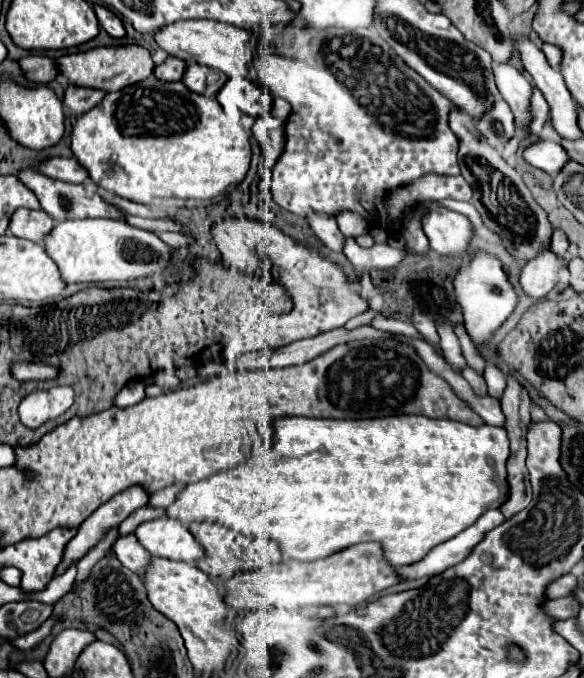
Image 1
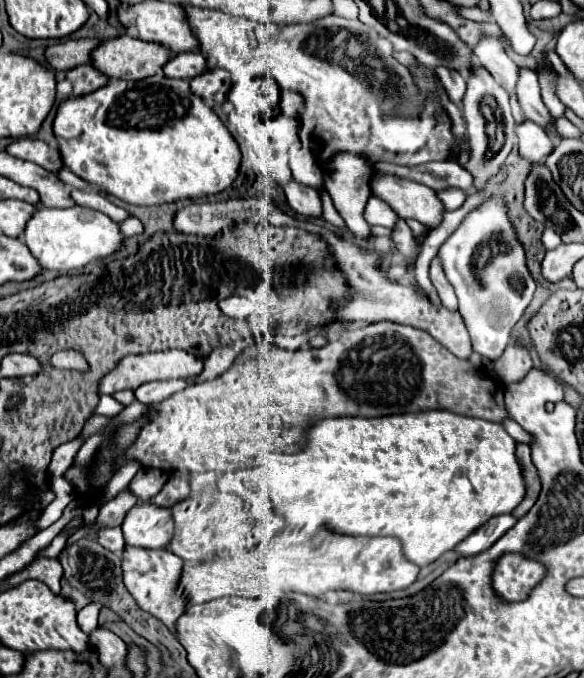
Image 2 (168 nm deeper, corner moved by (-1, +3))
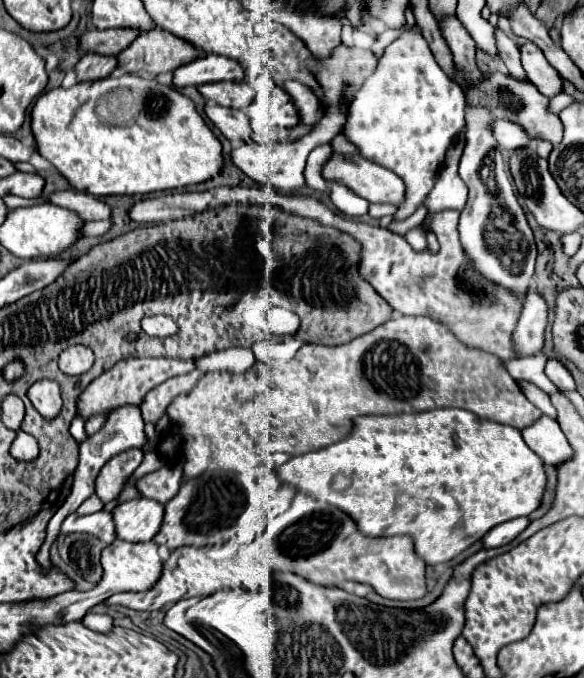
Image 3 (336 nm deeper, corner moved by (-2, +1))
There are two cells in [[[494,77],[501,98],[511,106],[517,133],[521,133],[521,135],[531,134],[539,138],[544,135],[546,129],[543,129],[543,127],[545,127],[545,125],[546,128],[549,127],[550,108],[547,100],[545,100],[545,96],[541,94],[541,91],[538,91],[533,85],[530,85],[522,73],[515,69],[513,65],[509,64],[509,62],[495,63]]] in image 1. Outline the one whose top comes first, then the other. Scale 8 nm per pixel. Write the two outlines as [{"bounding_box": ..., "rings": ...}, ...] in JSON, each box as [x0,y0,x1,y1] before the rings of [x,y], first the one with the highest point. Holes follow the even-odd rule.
[{"bounding_box":[494,62,533,134],"rings":[[[509,62],[495,63],[494,77],[501,98],[511,106],[517,133],[528,134],[528,126],[532,119],[529,112],[529,99],[533,92],[533,85],[530,85],[522,73]]]},{"bounding_box":[528,87,550,137],"rings":[[[533,87],[532,95],[529,99],[529,112],[532,115],[530,124],[528,126],[528,134],[535,137],[541,137],[546,133],[546,128],[549,127],[550,122],[550,108],[545,100],[545,96],[541,94],[541,91]]]}]

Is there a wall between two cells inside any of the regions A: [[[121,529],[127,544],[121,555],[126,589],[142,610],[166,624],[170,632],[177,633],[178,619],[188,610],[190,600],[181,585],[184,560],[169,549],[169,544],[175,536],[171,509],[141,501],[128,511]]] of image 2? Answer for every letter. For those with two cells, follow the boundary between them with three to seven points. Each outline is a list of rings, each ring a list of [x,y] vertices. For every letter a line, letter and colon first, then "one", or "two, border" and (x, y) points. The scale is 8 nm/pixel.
A: two, border (126, 545), (150, 549), (168, 549)

